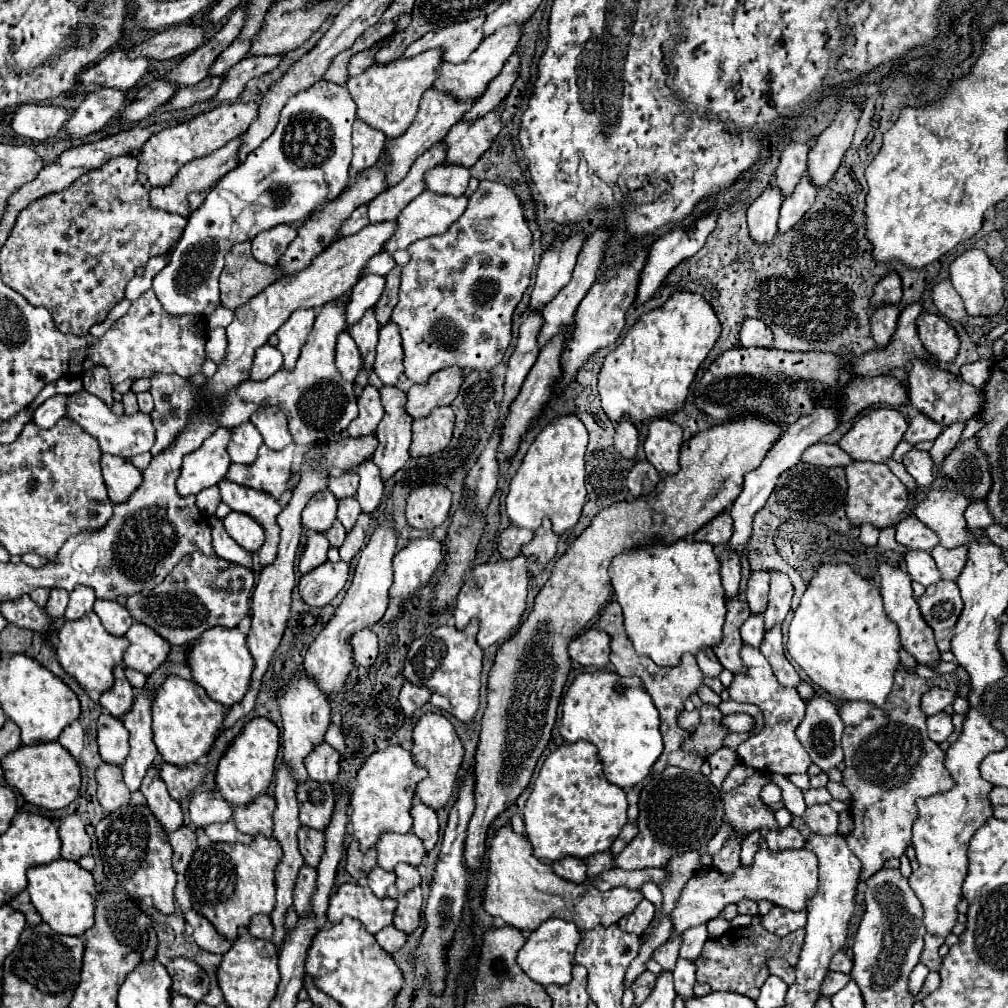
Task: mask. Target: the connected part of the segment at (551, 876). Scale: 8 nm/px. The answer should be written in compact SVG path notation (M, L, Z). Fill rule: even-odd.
M503 826L491 840L489 850L489 880L483 896L485 910L491 916L503 918L509 926L525 932L537 930L549 918L565 918L577 924L581 932L595 928L597 924L609 926L631 914L643 900L639 890L611 888L607 892L597 890L593 884L573 884L555 876L553 868L533 856L533 848L525 836L513 832L511 826Z

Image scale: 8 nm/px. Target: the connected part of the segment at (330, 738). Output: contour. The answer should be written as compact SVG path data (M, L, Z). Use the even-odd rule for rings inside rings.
M333 722L329 724L329 730L327 730L327 734L325 734L325 742L329 744L329 746L333 746L337 752L345 752L345 738L343 738L343 734L341 734L341 730L339 730L339 726L335 726Z

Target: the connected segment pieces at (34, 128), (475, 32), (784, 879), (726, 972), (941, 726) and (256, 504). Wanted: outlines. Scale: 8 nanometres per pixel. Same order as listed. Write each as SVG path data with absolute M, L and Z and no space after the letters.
M23 104L15 112L13 130L19 136L31 138L35 142L45 142L53 138L69 120L69 112L61 106L47 104Z
M479 16L479 18L467 20L463 24L451 24L437 32L427 32L423 38L415 40L403 52L403 58L407 60L425 50L441 48L445 62L459 64L459 62L467 60L469 54L475 52L475 48L483 40L483 22L485 22L485 16Z
M807 848L801 850L781 850L781 852L767 852L759 850L753 860L753 868L739 866L731 876L721 874L717 868L699 868L695 876L687 880L687 884L681 890L681 896L671 912L673 932L683 934L691 926L705 924L713 920L727 904L741 902L745 898L749 900L771 900L777 906L789 908L789 910L803 910L807 906L807 900L815 896L819 890L819 874L817 874L817 860L815 854Z
M753 916L753 922L749 926L729 928L721 938L707 940L707 944L701 952L701 960L697 962L697 968L699 968L697 970L697 982L709 984L711 990L737 992L737 994L743 994L743 996L749 996L755 1000L759 996L761 984L769 978L767 960L769 958L783 958L791 966L795 966L799 960L803 938L805 938L805 930L791 932L785 938L771 936L763 928L759 916Z
M939 712L939 714L933 714L929 720L927 720L927 728L929 728L929 738L937 744L945 742L951 732L953 732L953 724L951 724L951 716L947 712Z
M221 480L219 492L223 502L237 512L245 512L253 516L263 528L265 528L265 544L259 550L261 566L271 564L277 554L277 542L279 542L279 526L275 524L277 514L281 512L281 504L263 492L255 492L253 488L243 488L239 484L231 484L231 480Z

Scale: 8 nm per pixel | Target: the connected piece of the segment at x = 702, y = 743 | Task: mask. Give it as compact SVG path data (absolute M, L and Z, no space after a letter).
M703 704L699 714L701 724L689 732L687 740L683 740L683 750L699 752L701 758L709 758L713 752L723 748L723 740L729 736L729 728L723 726L723 714L717 706Z

